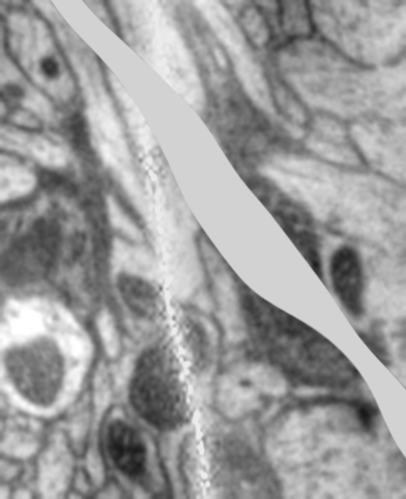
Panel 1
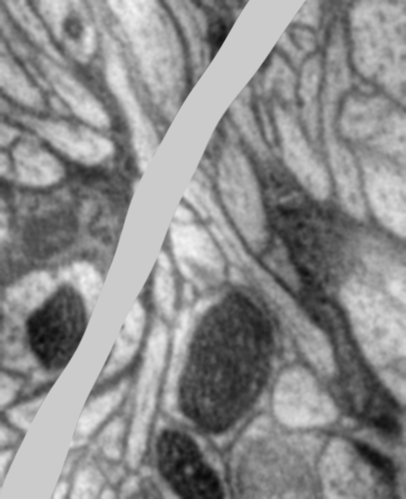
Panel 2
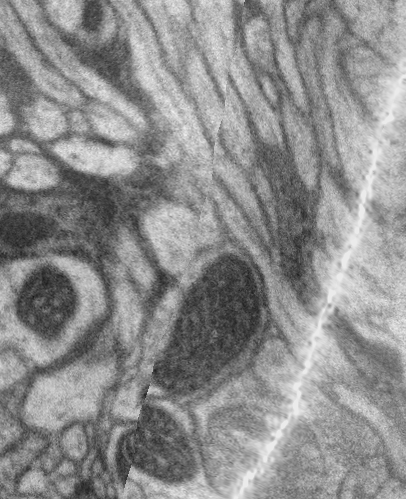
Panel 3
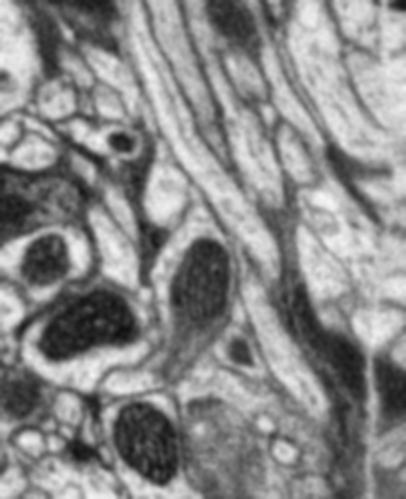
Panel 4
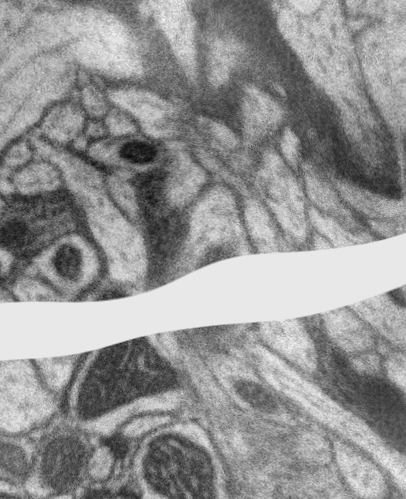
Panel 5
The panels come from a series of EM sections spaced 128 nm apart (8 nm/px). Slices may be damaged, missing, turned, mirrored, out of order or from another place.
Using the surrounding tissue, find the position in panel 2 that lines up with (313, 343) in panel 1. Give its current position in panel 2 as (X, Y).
(360, 374)

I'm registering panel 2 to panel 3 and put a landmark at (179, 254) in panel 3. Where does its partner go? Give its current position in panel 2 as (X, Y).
(194, 255)

